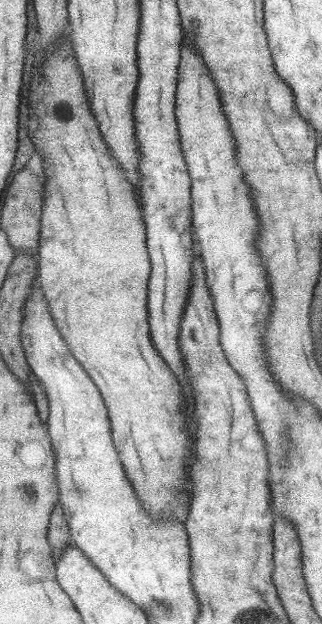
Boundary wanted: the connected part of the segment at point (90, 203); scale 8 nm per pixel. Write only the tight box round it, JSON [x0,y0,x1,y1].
[28,29,191,524]

